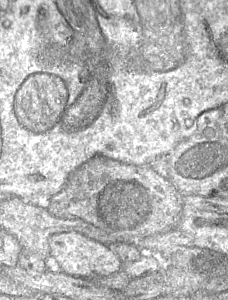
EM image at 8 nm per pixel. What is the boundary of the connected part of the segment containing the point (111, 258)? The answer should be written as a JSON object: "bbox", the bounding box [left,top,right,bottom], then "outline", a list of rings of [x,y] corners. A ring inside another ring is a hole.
{"bbox":[50,232,122,278],"outline":[[[64,232],[51,236],[50,256],[53,257],[60,272],[81,278],[110,276],[122,269],[122,261],[111,246],[102,244],[77,232]]]}

